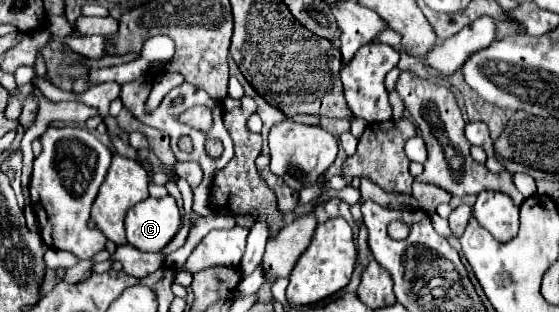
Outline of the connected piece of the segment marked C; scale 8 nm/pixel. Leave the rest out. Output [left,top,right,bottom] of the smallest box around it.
[127,196,181,252]

